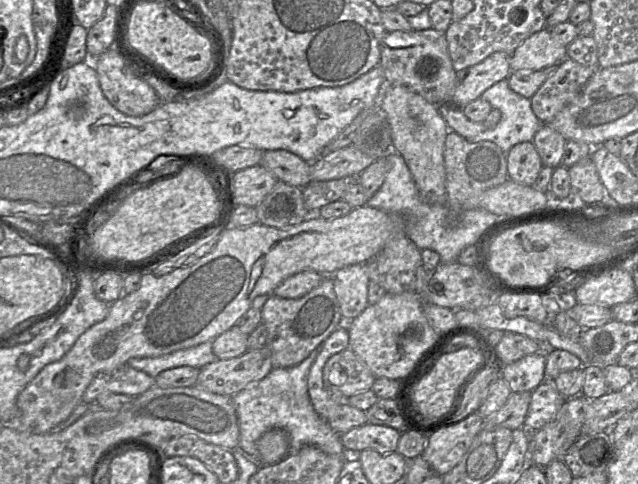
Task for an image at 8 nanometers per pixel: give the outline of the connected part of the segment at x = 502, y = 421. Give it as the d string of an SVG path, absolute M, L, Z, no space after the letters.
M532 391L512 393L496 413L485 417L483 429L508 428L515 430L521 428L526 419L531 395Z

